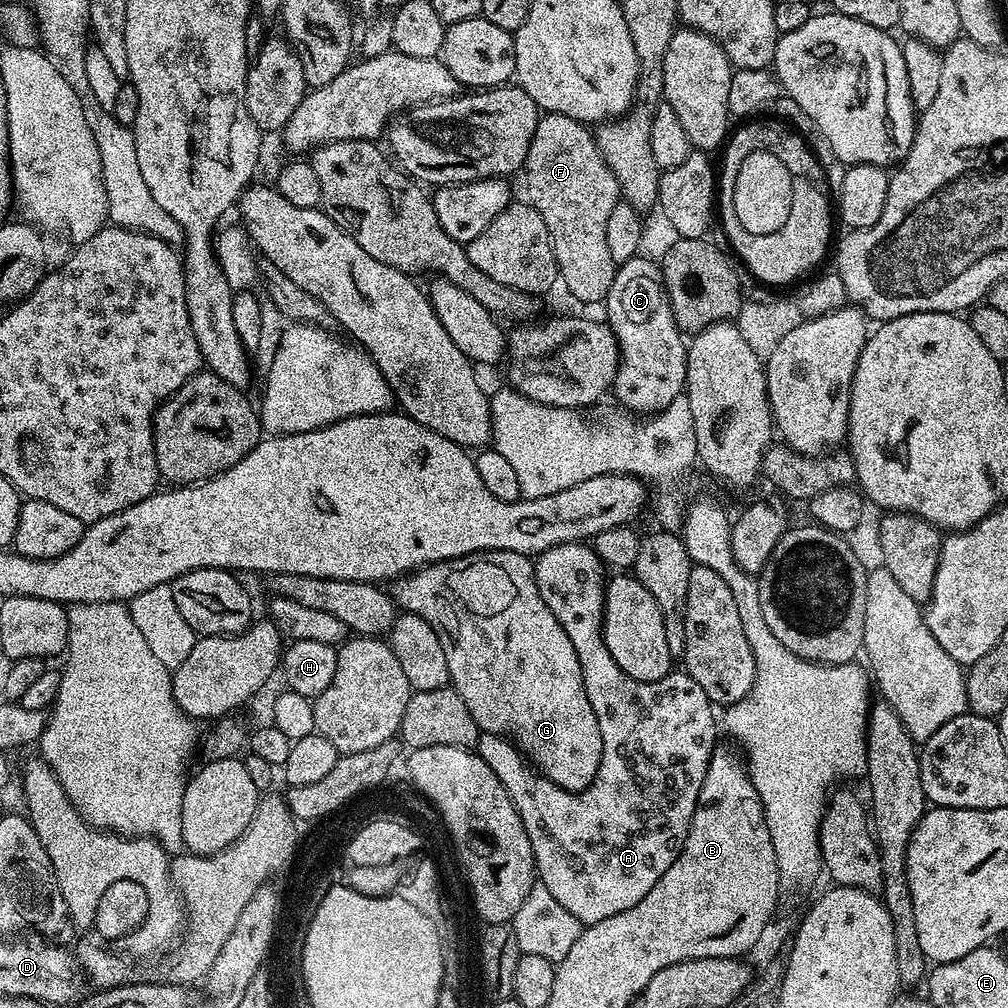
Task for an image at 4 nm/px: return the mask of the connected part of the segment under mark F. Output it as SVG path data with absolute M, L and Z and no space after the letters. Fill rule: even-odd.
M562 114L541 115L534 138L530 138L523 176L528 187L527 203L542 214L542 222L546 222L546 230L550 230L562 284L568 287L574 299L584 304L607 301L618 265L610 258L606 221L610 219L610 210L621 203L622 193L616 175L598 150L593 129L587 123Z

